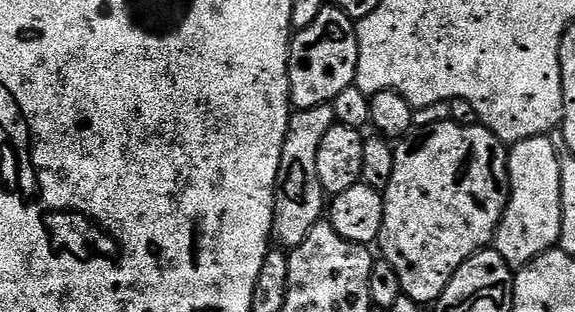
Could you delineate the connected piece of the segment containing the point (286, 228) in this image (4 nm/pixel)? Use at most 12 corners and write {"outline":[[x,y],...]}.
{"outline":[[330,105],[292,112],[275,180],[274,244],[296,249],[324,216],[317,147]]}

